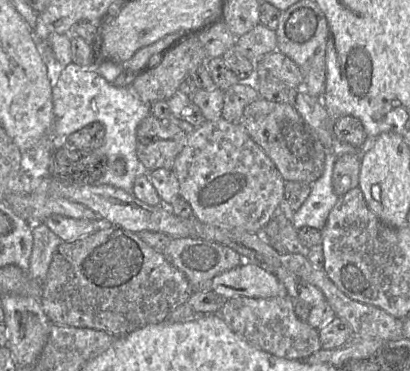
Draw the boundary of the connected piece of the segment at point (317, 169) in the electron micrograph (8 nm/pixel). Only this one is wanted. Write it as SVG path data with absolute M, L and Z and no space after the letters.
M259 97L245 107L239 123L272 160L285 181L312 185L323 174L326 149L292 105Z

